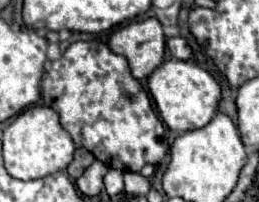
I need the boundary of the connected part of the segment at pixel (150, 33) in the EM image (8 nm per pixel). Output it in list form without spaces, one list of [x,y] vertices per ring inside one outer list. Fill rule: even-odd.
[[[147,17],[119,27],[109,37],[107,45],[113,53],[123,55],[129,61],[129,69],[135,79],[147,79],[163,61],[165,35],[161,23],[155,17]]]

